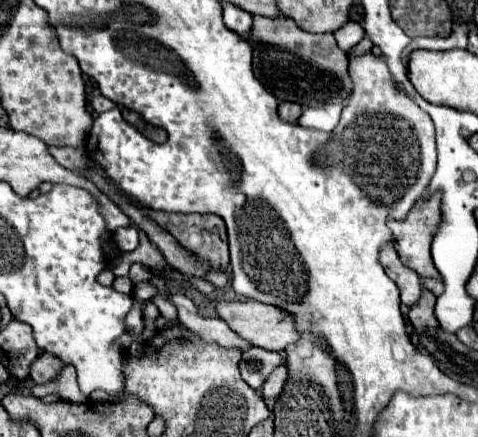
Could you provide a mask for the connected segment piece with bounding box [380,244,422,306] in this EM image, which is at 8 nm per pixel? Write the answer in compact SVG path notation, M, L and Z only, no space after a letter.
M388 244L386 248L382 248L382 252L380 252L380 262L382 262L386 274L396 282L396 286L398 286L398 290L400 290L400 300L402 300L402 304L406 304L406 306L418 304L418 300L420 300L420 296L422 296L420 278L418 278L418 274L416 274L412 268L404 266L404 264L400 262L400 258L398 258L398 254L396 254L396 250L394 250L392 244Z

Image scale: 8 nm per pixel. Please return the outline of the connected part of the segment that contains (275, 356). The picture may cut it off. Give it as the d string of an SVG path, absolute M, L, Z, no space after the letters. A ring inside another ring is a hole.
M252 348L242 352L242 360L240 360L240 374L244 378L244 382L254 388L260 390L260 386L264 384L264 380L270 376L270 372L284 364L282 354L278 352L268 352L264 348Z

